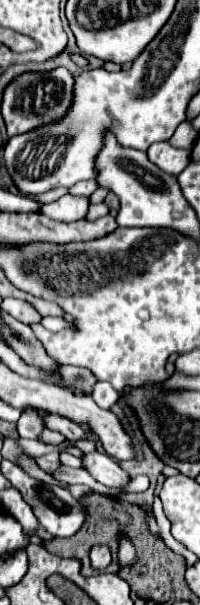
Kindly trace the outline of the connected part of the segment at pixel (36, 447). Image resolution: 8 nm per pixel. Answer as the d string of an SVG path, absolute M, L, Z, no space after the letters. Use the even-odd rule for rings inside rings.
M18 438L17 442L23 448L24 453L33 458L40 457L53 451L62 451L70 447L71 444L76 443L76 441L65 440L58 445L51 445L22 438Z

